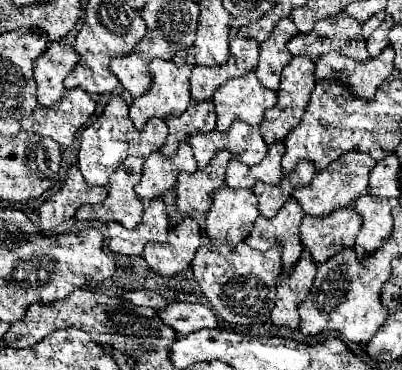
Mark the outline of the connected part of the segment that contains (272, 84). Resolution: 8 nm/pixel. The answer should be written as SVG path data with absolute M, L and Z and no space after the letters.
M283 17L271 37L267 41L261 43L261 57L259 57L259 65L255 69L259 81L267 87L267 89L279 89L279 77L283 67L293 59L293 55L287 51L287 41L291 37L295 37L299 31L293 25L293 21L289 17Z

